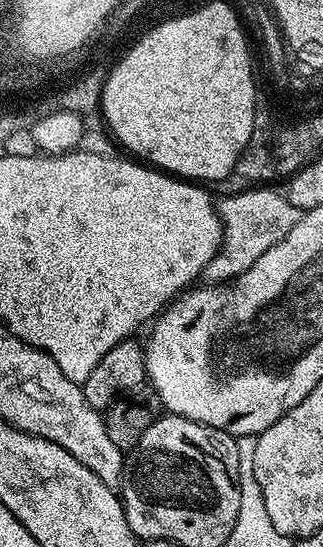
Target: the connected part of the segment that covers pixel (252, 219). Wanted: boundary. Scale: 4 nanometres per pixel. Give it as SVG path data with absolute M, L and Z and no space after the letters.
M255 186L252 192L239 192L218 201L219 219L223 221L223 245L202 274L207 282L226 282L245 274L269 246L277 246L293 226L297 226L301 209L286 200L282 191L274 192L271 186Z

